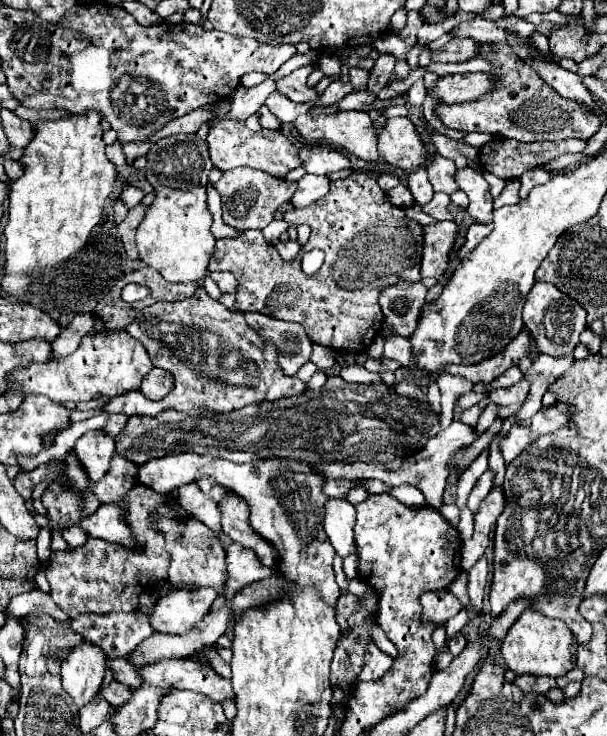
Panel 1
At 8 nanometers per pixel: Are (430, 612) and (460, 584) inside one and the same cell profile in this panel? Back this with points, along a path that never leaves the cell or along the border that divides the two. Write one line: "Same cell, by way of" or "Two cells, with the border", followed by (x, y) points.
Two cells, with the border (446, 588), (446, 591), (452, 593), (466, 607)

